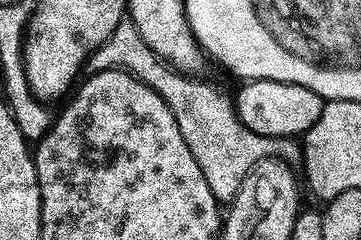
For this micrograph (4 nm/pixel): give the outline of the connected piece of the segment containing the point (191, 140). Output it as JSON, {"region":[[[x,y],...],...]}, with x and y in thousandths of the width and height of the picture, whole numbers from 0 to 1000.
{"region":[[[343,75],[313,125],[313,142],[260,204],[249,254],[252,300],[277,300],[294,283],[327,275],[368,304],[391,342],[402,342],[479,458],[479,492],[490,492],[490,525],[501,542],[501,575],[512,575],[512,608],[546,658],[546,692],[568,725],[568,758],[579,758],[579,792],[590,792],[609,854],[629,858],[659,804],[670,750],[695,708],[695,688],[731,654],[773,654],[817,692],[834,667],[834,617],[814,579],[778,567],[726,567],[690,525],[662,504],[637,396],[626,400],[596,350],[573,333],[551,333],[548,313],[493,300],[463,254],[446,246],[424,204],[391,158],[380,108],[363,79]]]}

